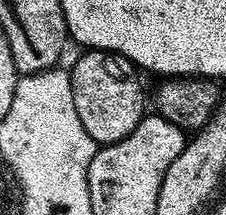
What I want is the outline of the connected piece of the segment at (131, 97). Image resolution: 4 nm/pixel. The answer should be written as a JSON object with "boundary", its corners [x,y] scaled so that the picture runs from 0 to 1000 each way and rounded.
{"boundary":[[[376,233],[310,312],[327,507],[363,544],[363,586],[429,674],[473,674],[540,656],[646,530],[637,502],[637,405],[619,391],[611,316],[558,265],[509,256],[500,237]]]}

